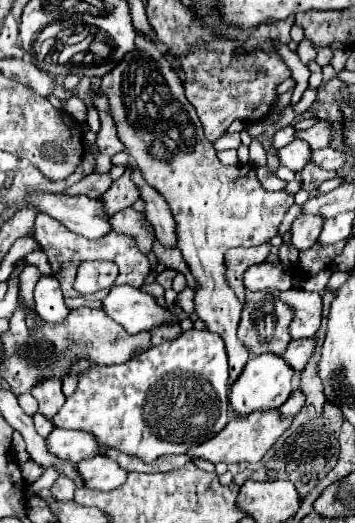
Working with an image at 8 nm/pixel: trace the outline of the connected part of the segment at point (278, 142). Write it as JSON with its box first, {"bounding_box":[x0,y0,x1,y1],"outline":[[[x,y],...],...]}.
{"bounding_box":[274,126,296,150],"outline":[[[286,126],[286,128],[278,130],[278,132],[274,134],[274,148],[280,150],[282,146],[290,144],[294,138],[296,138],[296,130],[294,130],[294,126]]]}

